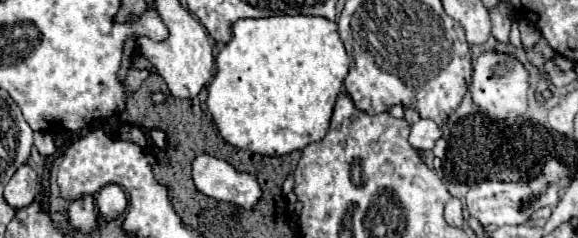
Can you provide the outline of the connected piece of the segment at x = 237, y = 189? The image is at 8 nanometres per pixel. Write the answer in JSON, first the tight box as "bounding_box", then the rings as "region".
{"bounding_box":[192,155,262,209],"region":[[[200,155],[194,159],[192,177],[196,189],[204,195],[236,203],[244,209],[252,209],[262,195],[254,175],[236,173],[230,163],[210,155]]]}

